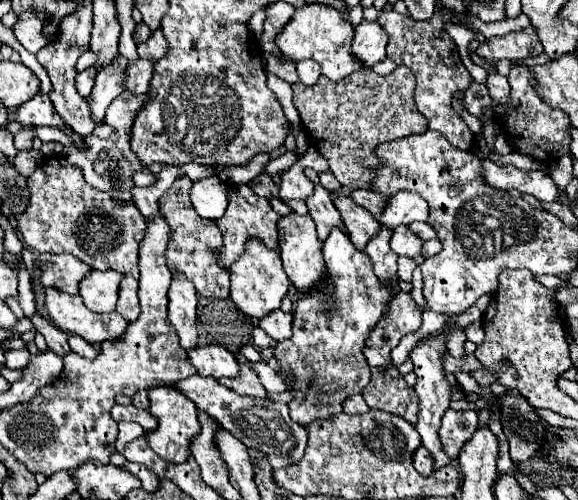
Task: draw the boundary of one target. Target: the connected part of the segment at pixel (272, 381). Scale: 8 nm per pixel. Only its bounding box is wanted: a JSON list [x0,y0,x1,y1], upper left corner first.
[236,354,286,394]

